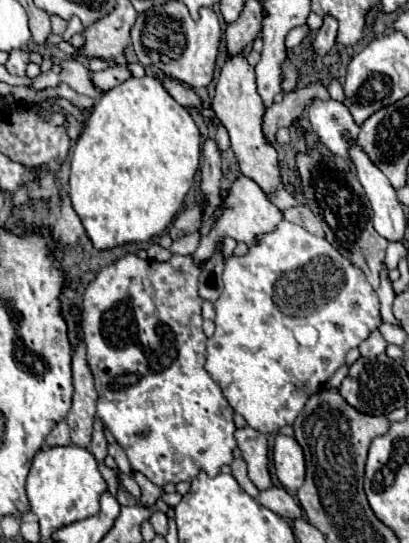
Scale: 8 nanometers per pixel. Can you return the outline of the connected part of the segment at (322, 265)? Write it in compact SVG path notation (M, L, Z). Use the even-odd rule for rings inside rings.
M282 221L274 231L270 233L264 233L264 235L258 235L258 243L256 245L250 245L248 247L248 253L242 255L242 257L236 257L232 255L226 265L224 265L224 291L222 295L218 297L216 301L216 317L214 317L214 323L216 323L216 331L214 335L208 339L208 357L206 357L206 371L212 375L212 379L220 385L224 397L228 399L228 403L232 405L232 409L236 413L240 413L248 427L260 431L260 433L276 433L280 427L284 425L292 425L294 419L298 417L298 413L302 411L306 399L316 393L334 373L340 365L344 365L344 357L346 357L346 351L350 351L352 347L358 347L370 331L378 329L380 325L380 303L378 303L378 295L376 291L372 289L372 285L366 281L366 275L360 267L356 267L352 261L348 261L348 257L344 257L338 249L334 249L326 239L320 239L316 235L310 235L306 233L302 227L296 227L294 223L288 223L288 221ZM308 329L310 333L314 333L312 339L306 339L302 341L302 331Z

